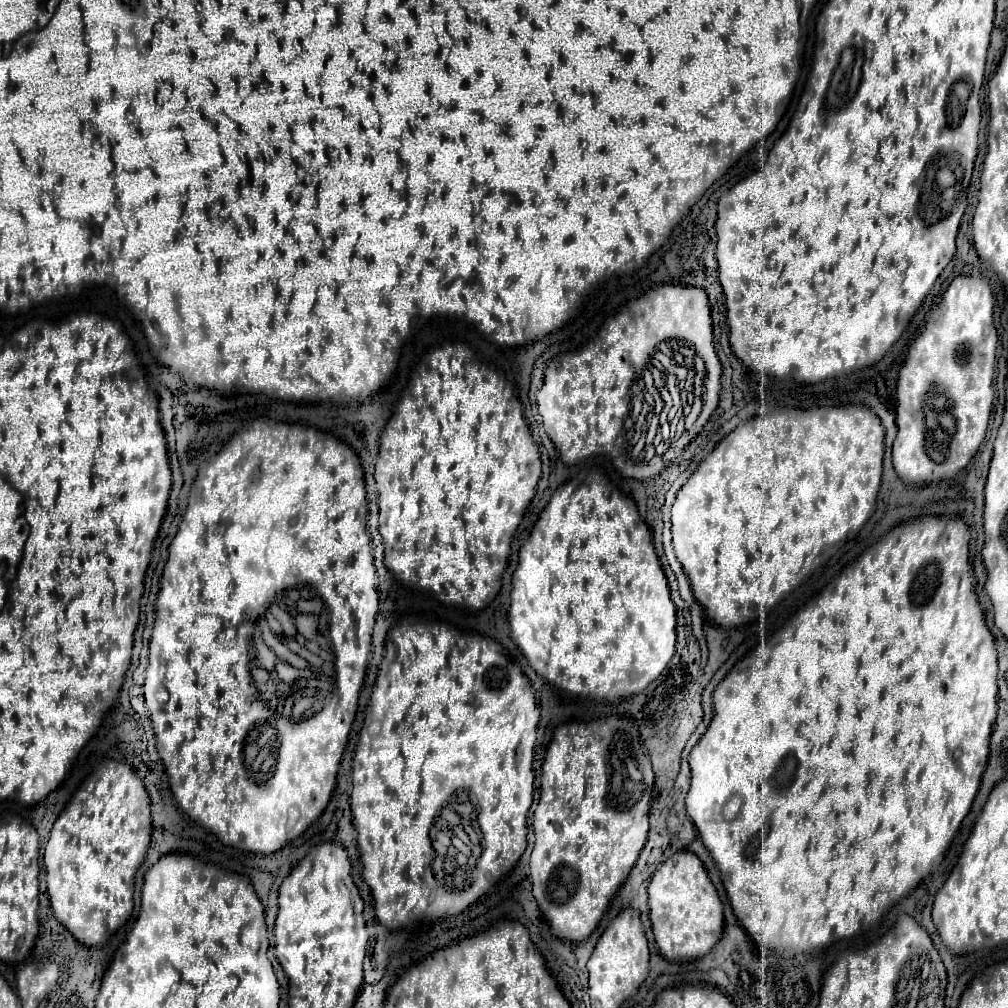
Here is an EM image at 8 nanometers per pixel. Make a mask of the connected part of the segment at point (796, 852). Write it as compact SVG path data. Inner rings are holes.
M923 517L923 519L913 519L907 523L901 523L901 525L893 527L887 535L883 535L875 545L871 545L855 563L845 567L839 577L835 577L809 605L805 605L797 615L793 615L771 639L767 639L759 644L759 647L746 654L731 669L731 673L717 685L717 689L713 693L713 709L715 709L713 721L691 753L691 761L689 761L691 763L691 789L685 797L685 811L687 811L689 819L695 823L703 845L709 849L709 853L721 873L721 881L727 889L735 917L739 919L741 927L751 935L751 939L755 941L755 945L759 947L761 953L765 953L765 955L775 953L775 955L783 955L787 959L809 957L811 953L825 949L833 939L851 938L864 933L861 931L876 928L881 923L879 919L895 903L899 903L905 895L909 895L925 877L929 877L933 871L937 871L937 867L945 859L945 853L977 795L981 775L987 767L989 739L991 739L993 723L997 717L997 649L995 649L993 635L989 633L989 629L985 625L983 611L977 603L973 583L975 583L975 575L973 575L973 569L969 563L969 529L961 519L957 519L957 517Z

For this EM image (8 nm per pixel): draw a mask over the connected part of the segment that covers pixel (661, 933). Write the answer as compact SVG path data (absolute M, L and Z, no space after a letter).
M677 851L651 877L649 919L661 957L689 961L707 955L723 933L723 905L699 857L693 851Z

